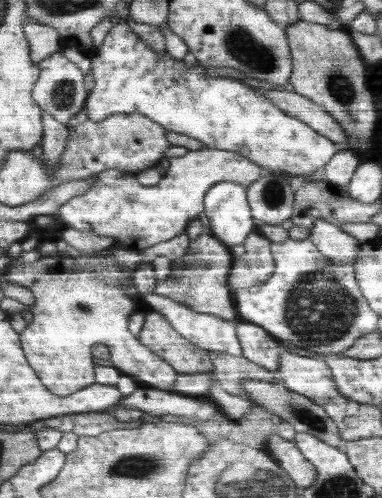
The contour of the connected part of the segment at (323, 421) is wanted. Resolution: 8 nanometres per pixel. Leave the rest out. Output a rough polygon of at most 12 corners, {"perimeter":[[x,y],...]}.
{"perimeter":[[243,380],[247,398],[295,431],[343,448],[312,399],[277,382]]}

